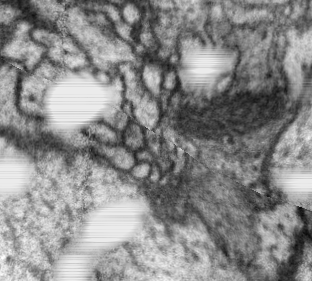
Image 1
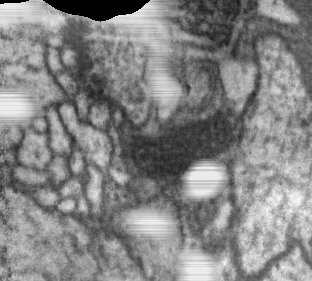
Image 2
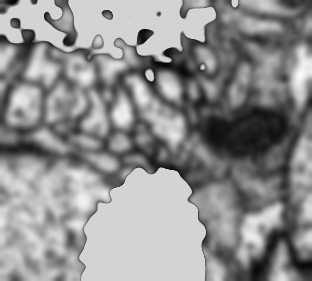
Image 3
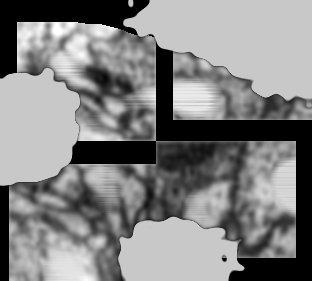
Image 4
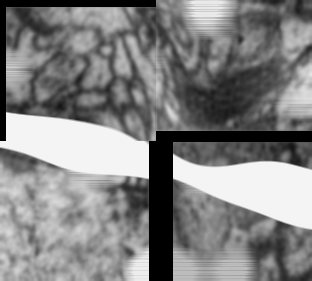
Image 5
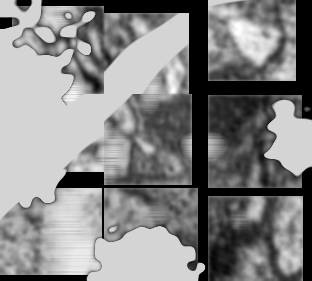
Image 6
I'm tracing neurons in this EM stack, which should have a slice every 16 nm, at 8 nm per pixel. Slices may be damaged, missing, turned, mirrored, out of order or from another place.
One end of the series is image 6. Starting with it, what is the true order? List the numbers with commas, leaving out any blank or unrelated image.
6, 2, 5, 3, 1, 4

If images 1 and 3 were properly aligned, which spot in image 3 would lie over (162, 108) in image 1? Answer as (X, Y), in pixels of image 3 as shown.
(190, 123)

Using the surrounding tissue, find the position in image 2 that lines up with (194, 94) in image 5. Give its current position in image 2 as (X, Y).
(141, 147)

